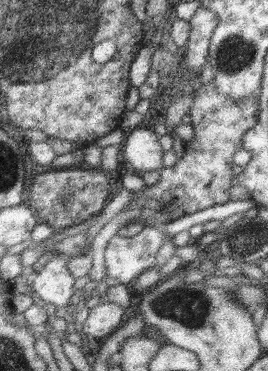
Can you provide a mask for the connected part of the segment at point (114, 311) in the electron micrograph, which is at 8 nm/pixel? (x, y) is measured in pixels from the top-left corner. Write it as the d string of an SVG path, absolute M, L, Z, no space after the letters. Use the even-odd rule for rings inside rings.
M106 301L93 306L83 323L82 336L86 335L89 339L109 336L120 325L122 314L122 306L114 302Z

